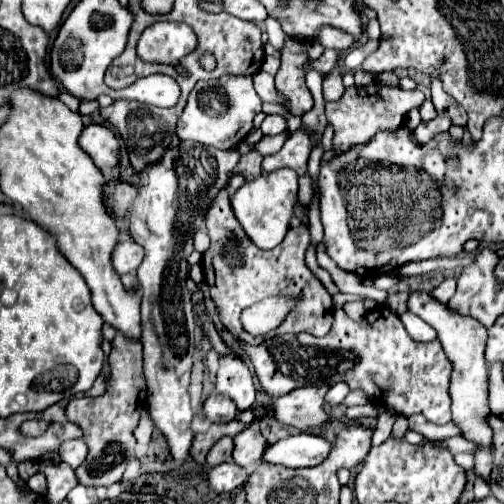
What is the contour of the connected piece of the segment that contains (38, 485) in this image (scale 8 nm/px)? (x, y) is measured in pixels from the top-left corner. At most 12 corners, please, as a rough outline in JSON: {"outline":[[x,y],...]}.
{"outline":[[42,472],[28,480],[30,490],[44,494],[48,490]]}

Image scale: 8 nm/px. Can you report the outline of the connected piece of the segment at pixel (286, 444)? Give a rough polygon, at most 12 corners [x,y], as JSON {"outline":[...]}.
{"outline":[[304,432],[278,440],[262,462],[288,468],[320,464],[330,452],[324,436]]}

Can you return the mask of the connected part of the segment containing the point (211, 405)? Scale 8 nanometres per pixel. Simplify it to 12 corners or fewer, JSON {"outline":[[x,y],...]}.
{"outline":[[208,396],[202,410],[214,424],[232,422],[234,402]]}

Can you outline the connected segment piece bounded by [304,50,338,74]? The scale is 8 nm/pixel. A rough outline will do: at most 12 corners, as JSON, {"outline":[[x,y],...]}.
{"outline":[[324,50],[318,60],[308,60],[304,70],[312,68],[326,74],[338,62],[336,50]]}

